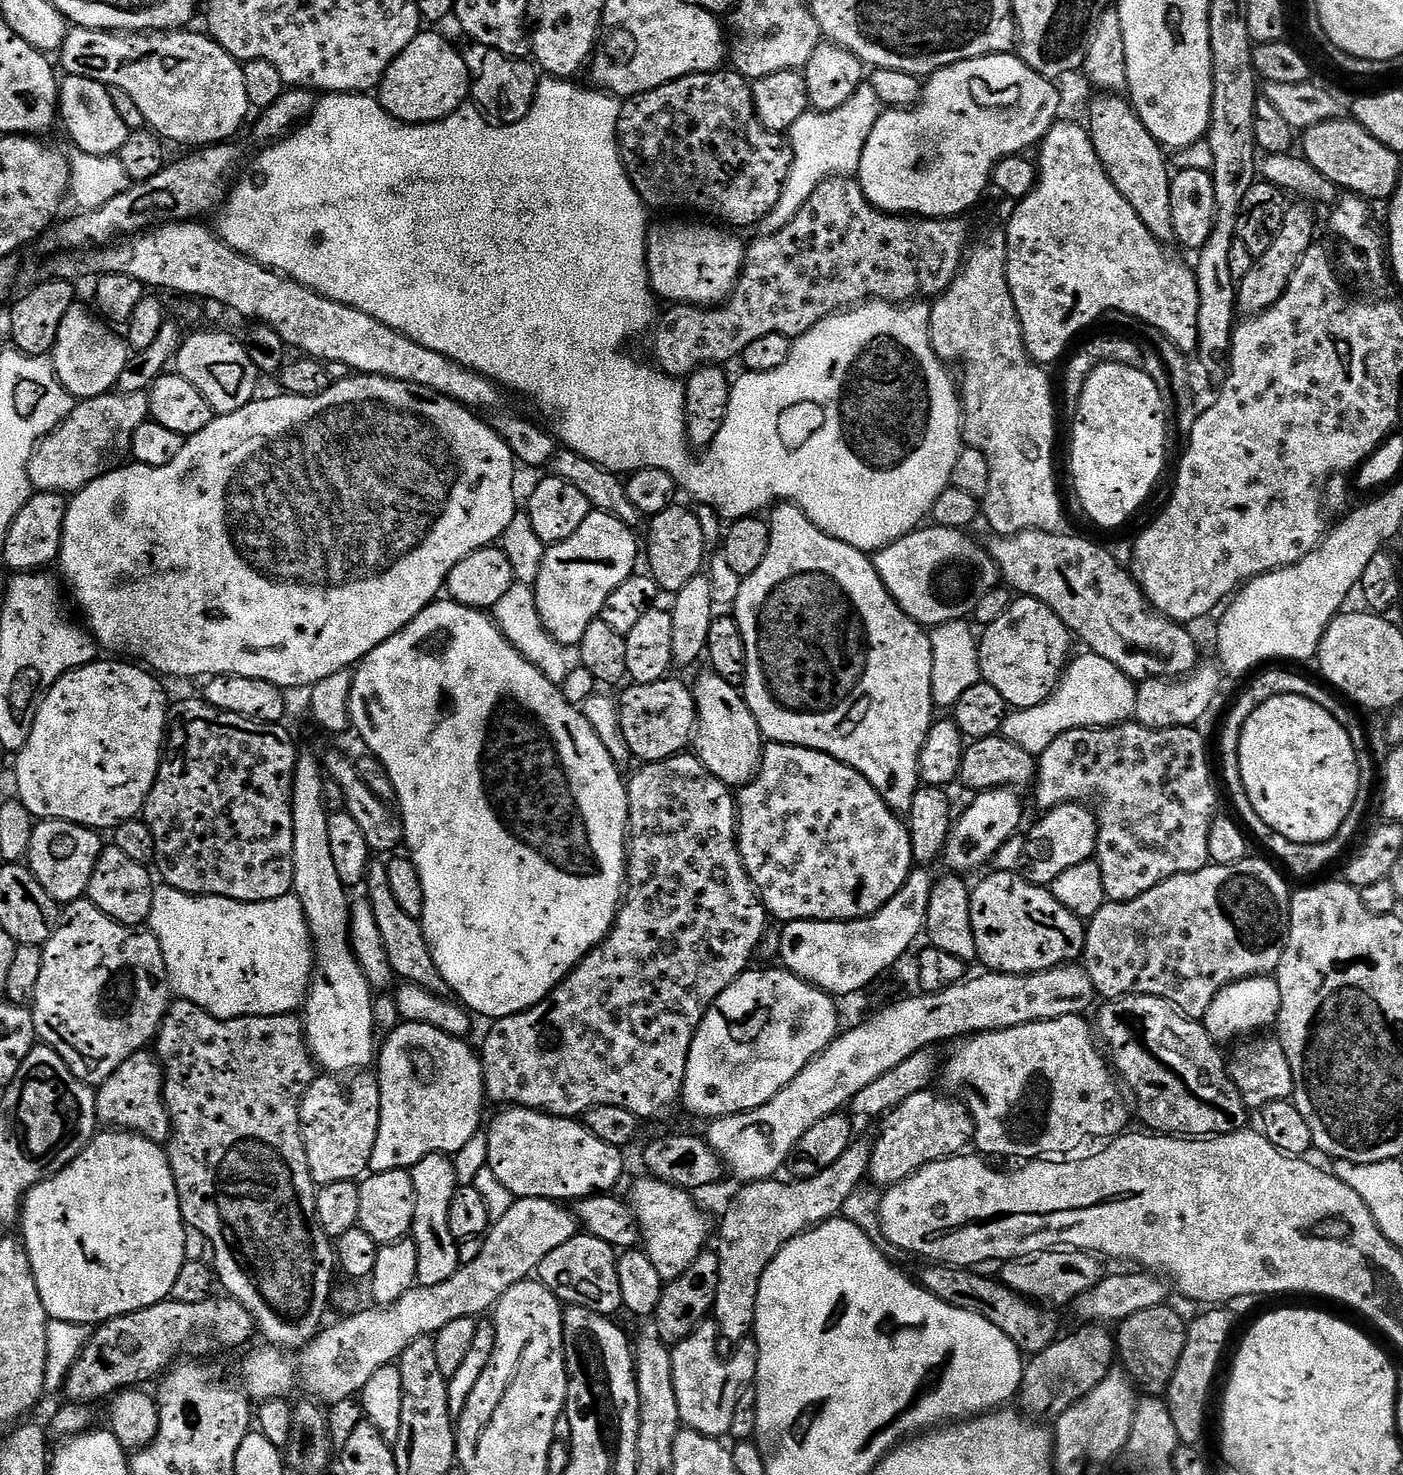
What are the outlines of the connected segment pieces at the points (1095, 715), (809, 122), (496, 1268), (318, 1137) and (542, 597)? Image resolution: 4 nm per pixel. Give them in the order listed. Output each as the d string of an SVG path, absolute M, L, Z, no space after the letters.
M1085 651L1083 655L1076 661L1073 659L1063 669L1062 683L1058 688L1060 712L1052 702L1039 704L1037 708L1023 709L1022 726L1028 732L1028 746L1025 749L1027 752L1033 754L1043 752L1054 737L1061 736L1063 732L1068 732L1072 728L1099 730L1105 726L1116 726L1127 721L1135 713L1137 685L1133 677L1126 675L1118 666L1114 666L1114 662L1106 662L1106 658L1098 654Z
M862 84L842 107L824 113L808 110L799 116L797 122L786 130L794 154L789 161L777 202L772 211L759 221L761 235L784 229L824 179L837 175L850 176L859 171L861 151L881 111L882 105L875 99L872 86Z
M542 1198L517 1199L516 1204L512 1204L504 1212L504 1217L500 1221L493 1223L483 1237L484 1245L480 1248L480 1253L461 1267L446 1282L442 1282L433 1288L422 1288L413 1286L387 1309L384 1316L384 1324L388 1327L388 1332L392 1336L420 1336L423 1332L435 1334L440 1329L445 1328L451 1320L458 1318L479 1317L479 1312L487 1313L495 1305L499 1295L511 1284L516 1284L519 1280L529 1279L533 1275L534 1269L540 1263L541 1258L550 1254L562 1242L570 1242L578 1234L578 1221L575 1211L571 1207L555 1200L543 1200Z
M361 1071L344 1085L336 1078L316 1080L308 1088L304 1104L311 1110L301 1116L300 1124L304 1127L304 1156L317 1185L352 1182L369 1171L380 1113L380 1081L370 1073Z
M589 511L570 538L545 551L534 591L546 630L561 645L575 645L590 621L597 619L609 594L637 571L633 529L605 512Z

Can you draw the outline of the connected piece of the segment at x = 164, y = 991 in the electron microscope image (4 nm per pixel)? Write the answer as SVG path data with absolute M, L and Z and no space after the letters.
M87 898L71 901L68 916L72 921L48 936L30 997L36 1035L59 1054L66 1066L88 1086L99 1086L144 1044L157 1035L160 1021L170 1003L170 981L164 968L164 955L156 937L148 930L119 924L114 918L93 908Z

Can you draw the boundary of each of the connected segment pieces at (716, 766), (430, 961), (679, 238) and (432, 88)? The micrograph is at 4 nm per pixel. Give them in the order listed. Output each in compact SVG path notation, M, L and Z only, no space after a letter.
M715 674L708 676L702 677L692 688L692 697L696 699L694 752L708 767L710 774L714 774L724 784L743 786L756 775L760 767L760 727L748 709L741 689L733 681L724 680Z
M369 867L366 872L367 884L366 899L372 907L374 918L377 920L382 946L385 948L386 958L389 960L393 973L401 981L417 984L430 990L430 994L447 997L450 989L441 978L440 973L436 971L436 963L432 957L432 951L428 949L428 941L424 939L421 921L415 916L406 914L402 910L402 906L398 906L398 902L388 886L387 871L383 867Z
M668 220L665 224L653 223L649 227L646 245L648 282L659 299L661 296L662 299L672 300L668 302L675 302L680 306L712 306L723 301L735 288L740 265L744 262L745 245L740 245L739 238L731 236L727 227L712 224L699 224L696 220Z
M419 32L413 35L396 56L392 63L384 70L384 75L378 81L378 101L384 111L389 112L395 120L405 124L431 124L433 120L443 120L444 117L452 115L461 107L460 104L470 92L470 68L468 64L452 49L448 40L443 40L436 32Z

